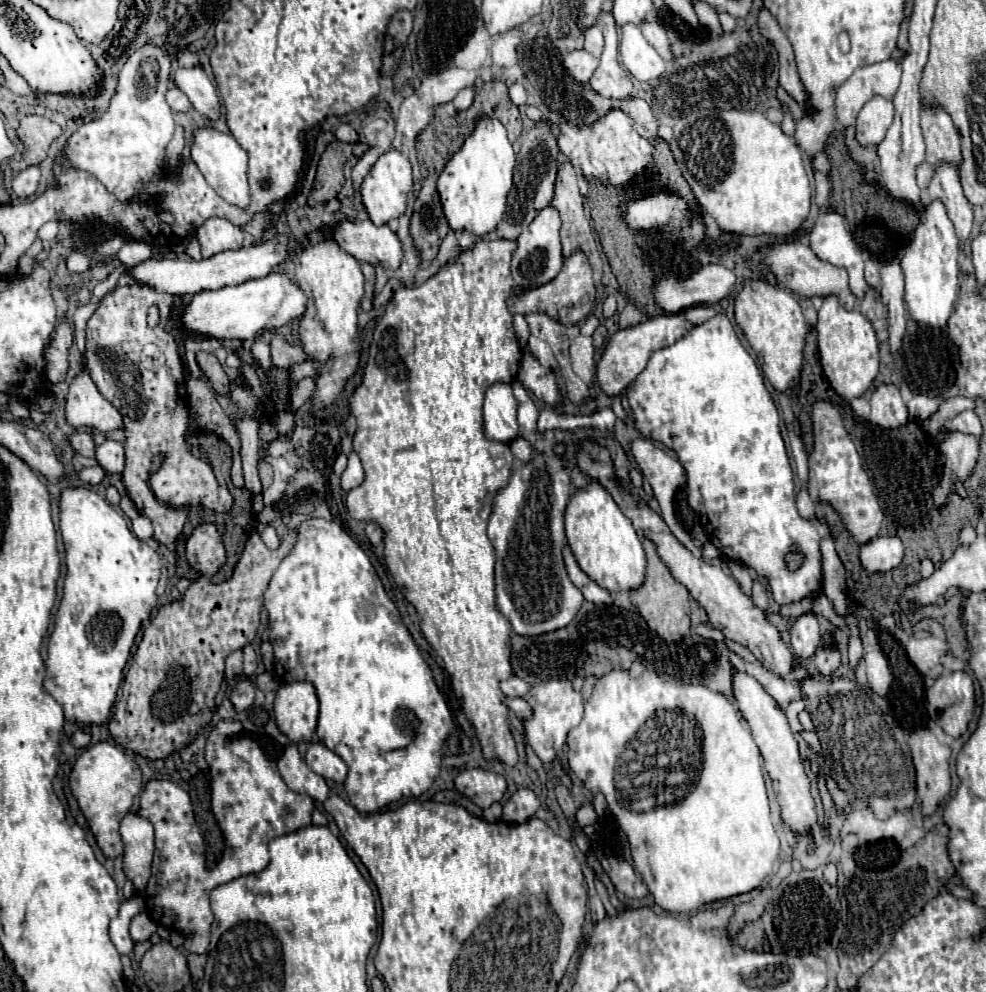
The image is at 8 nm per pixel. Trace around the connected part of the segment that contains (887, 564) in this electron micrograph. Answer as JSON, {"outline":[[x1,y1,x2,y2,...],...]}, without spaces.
{"outline":[[876,537,860,547,860,559,868,571,890,571,904,557,904,545,898,537]]}

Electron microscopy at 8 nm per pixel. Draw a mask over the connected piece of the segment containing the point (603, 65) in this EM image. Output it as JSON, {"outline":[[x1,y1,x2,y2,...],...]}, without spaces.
{"outline":[[608,29,606,33,606,47,600,57,600,67,594,71,590,79,590,87,600,93,602,97,610,99,626,99,632,93,632,77,630,73,618,63,618,47,616,47,616,33]]}

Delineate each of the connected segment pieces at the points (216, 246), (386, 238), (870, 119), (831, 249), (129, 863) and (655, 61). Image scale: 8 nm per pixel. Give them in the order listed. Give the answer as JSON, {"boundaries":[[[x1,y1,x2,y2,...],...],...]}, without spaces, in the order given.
{"boundaries":[[[210,217,196,229,196,239,202,247,202,257,208,259,226,249,240,249,244,231,232,225,228,219]],[[370,219,344,221,334,231,338,245,358,261,398,269,402,263,402,241,388,225,374,225]],[[876,95,858,113,856,141,864,147,878,145,884,139,892,119,894,119,894,103,890,99,882,99,880,95]],[[826,203,824,207,820,207,816,223,810,231,810,249,818,255,818,259,828,261,836,267,842,267,848,271,850,275,850,291,854,293,854,297,858,301,864,299,866,291,868,291,868,283,864,279,864,259,862,259,862,249,858,247,858,243,854,243,854,237,850,235,850,229,846,225,844,215,840,215,830,203]],[[136,811,126,813,120,825,124,841,124,871,132,879,138,893,144,893,150,879,150,865,154,855,154,827]],[[626,23,620,29,620,59,626,69,638,81,650,81,660,77,664,71,664,59,658,55,658,51,654,51,654,47,650,47,650,43,640,33,638,25]]]}

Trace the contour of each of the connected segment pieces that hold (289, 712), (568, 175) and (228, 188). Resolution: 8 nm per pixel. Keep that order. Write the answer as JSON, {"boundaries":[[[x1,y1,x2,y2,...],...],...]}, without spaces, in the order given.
{"boundaries":[[[310,683,282,685,276,693,274,715,278,729,292,743,308,743,316,733,318,723,318,697]],[[562,163,558,167,552,205,558,209,558,213,562,217,560,237,562,237,564,257,568,257,576,249,584,251,594,269,594,281,598,283,602,277,602,261,600,261,600,253,596,249,596,241,594,241,590,223,584,217,582,193,578,189,576,175,574,175,574,169,570,163]],[[196,127,192,131,192,149,190,149,192,161,198,165,204,179,210,183,210,187,228,203,246,207,250,201,248,195,248,179,246,179,246,163,248,155,246,151,236,143,236,139,228,133,222,133,214,127]]]}

